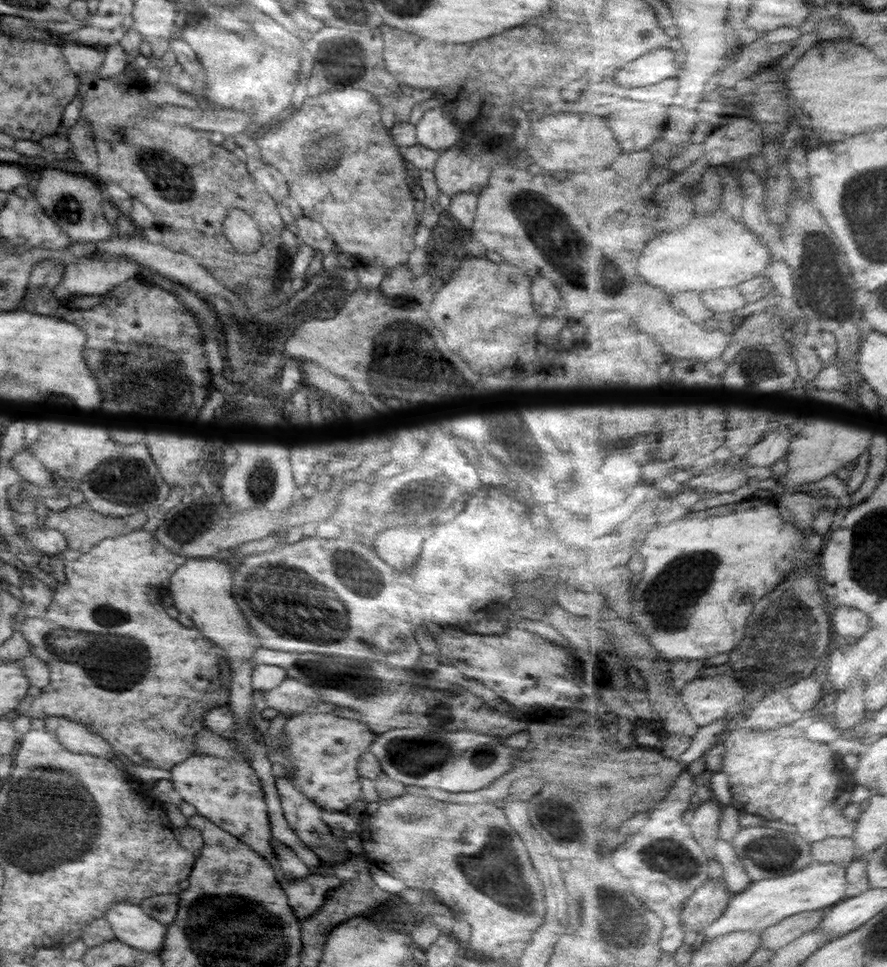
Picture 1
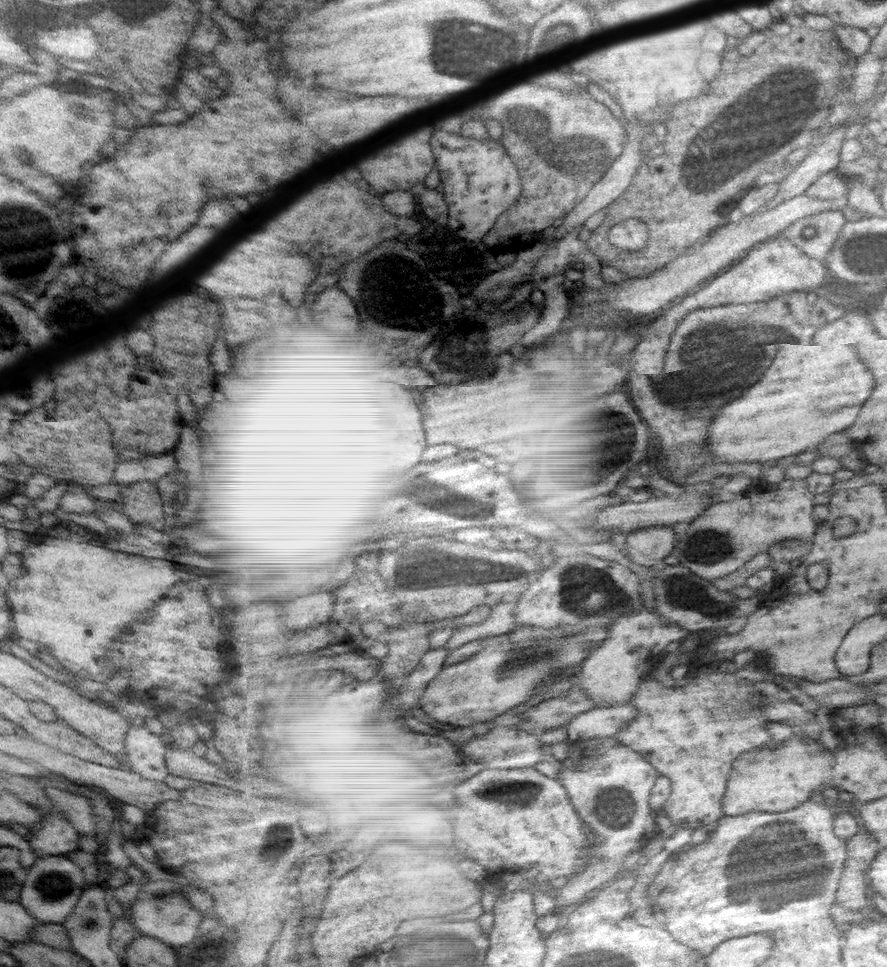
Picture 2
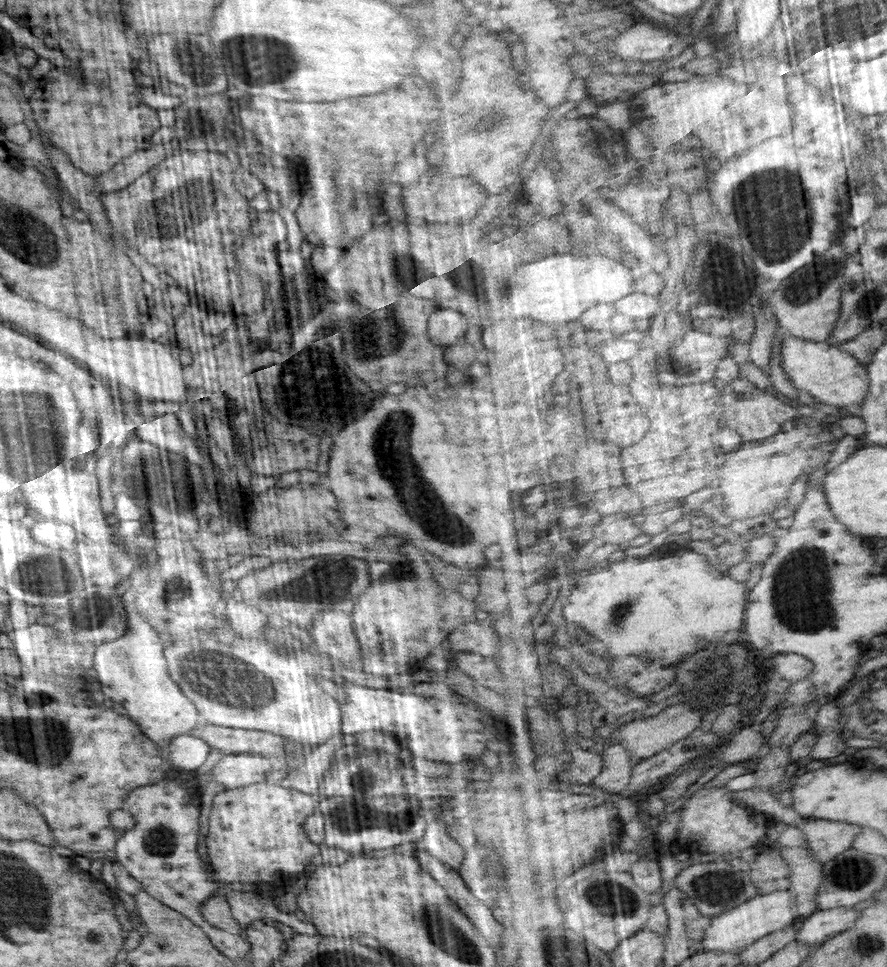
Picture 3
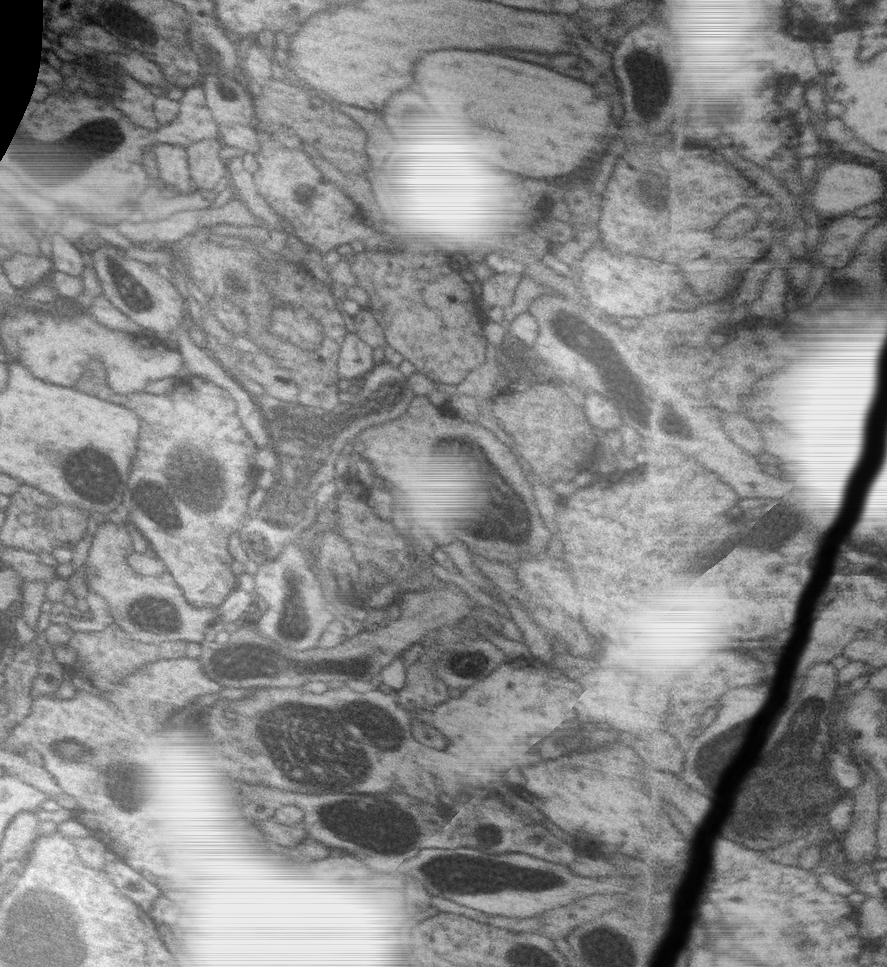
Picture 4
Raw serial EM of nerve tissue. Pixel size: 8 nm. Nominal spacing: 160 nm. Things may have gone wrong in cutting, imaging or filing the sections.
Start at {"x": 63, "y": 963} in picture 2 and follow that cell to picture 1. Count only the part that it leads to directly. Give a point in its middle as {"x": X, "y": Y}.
{"x": 716, "y": 956}

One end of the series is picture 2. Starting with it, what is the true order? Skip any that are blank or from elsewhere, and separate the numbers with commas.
2, 3, 1, 4

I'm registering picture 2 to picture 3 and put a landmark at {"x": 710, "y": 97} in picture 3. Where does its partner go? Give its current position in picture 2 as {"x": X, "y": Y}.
{"x": 38, "y": 107}

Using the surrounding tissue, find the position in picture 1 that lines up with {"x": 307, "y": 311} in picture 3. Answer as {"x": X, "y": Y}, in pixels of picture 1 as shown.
{"x": 443, "y": 266}

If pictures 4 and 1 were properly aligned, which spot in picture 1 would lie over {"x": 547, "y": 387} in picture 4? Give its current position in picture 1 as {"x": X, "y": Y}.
{"x": 489, "y": 261}

